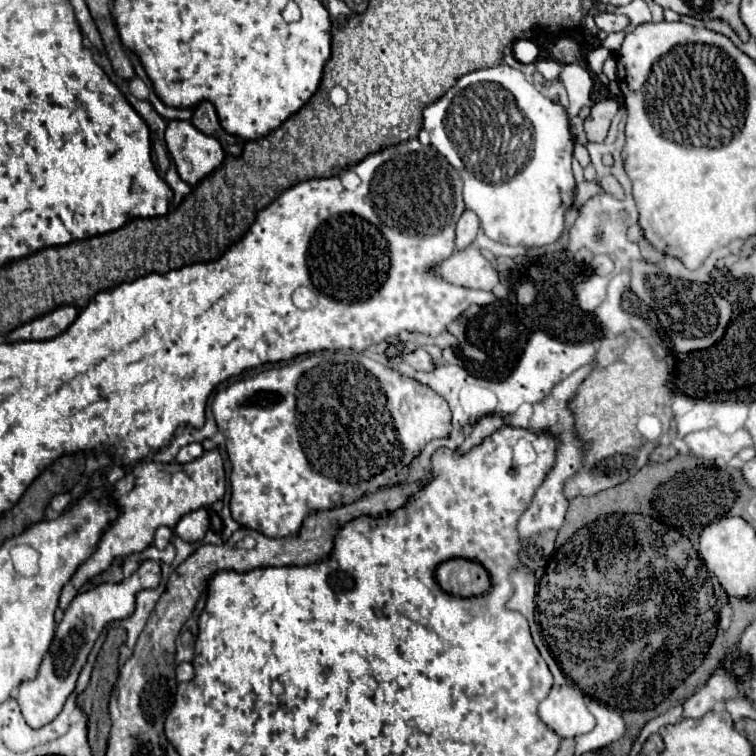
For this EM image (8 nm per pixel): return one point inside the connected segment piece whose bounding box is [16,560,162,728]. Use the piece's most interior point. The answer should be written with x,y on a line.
40,700

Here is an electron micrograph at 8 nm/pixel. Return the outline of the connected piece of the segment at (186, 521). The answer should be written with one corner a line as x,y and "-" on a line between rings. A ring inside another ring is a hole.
204,508
186,514
176,524
176,534
182,540
186,540
186,542
198,542
198,540
202,540
206,530
208,530
208,510
204,510

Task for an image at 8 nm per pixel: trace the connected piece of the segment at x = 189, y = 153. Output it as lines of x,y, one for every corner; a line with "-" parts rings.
188,120
168,122
166,146
180,178
190,186
198,184
202,178
214,172
224,160
220,142
212,136
202,134

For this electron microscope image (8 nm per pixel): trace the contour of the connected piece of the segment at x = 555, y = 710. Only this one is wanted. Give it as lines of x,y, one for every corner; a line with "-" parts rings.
554,686
538,706
540,720
562,738
576,738
596,726
584,704
584,694
572,686

